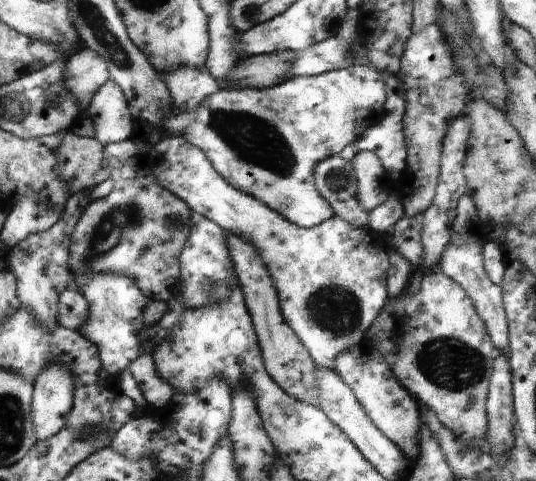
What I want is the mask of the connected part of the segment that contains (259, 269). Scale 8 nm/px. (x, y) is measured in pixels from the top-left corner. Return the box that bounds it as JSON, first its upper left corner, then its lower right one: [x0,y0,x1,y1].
[225,232,318,407]

